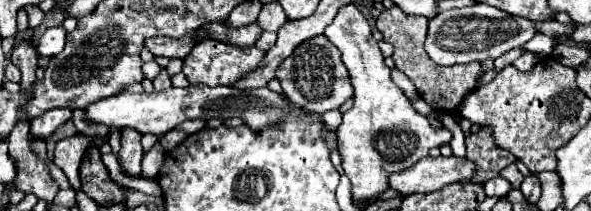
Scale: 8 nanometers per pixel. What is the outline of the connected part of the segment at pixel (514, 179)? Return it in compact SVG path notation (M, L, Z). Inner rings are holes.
M509 165L509 167L505 167L501 173L499 173L501 177L505 177L511 185L513 185L513 189L519 189L519 185L521 185L521 181L523 181L523 175L519 173L519 169L515 167L515 165Z

